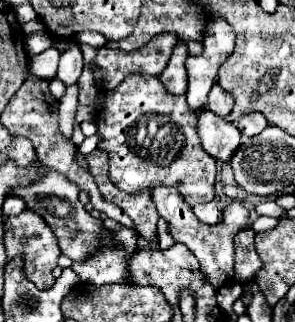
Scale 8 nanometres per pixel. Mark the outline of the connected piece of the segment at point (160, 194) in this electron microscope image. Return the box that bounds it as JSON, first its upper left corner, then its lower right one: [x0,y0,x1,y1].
[150,187,248,289]

